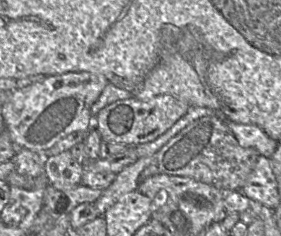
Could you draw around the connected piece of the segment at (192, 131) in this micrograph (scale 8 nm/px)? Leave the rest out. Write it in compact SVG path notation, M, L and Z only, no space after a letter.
M218 113L201 117L171 138L153 155L140 158L125 167L94 202L98 216L103 216L123 195L137 190L145 179L158 174L190 177L215 188L240 191L253 171L259 153L254 149L241 147L229 123L232 122Z

